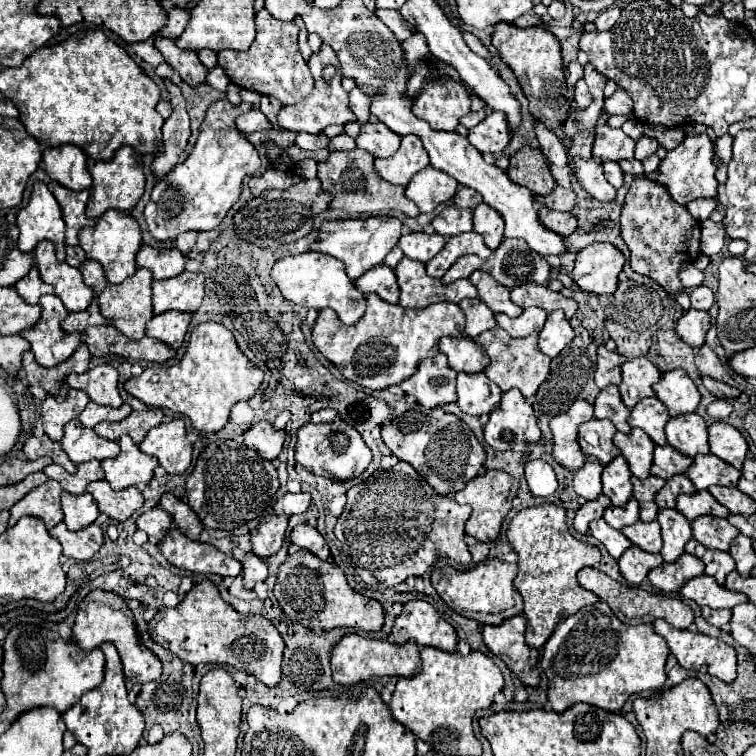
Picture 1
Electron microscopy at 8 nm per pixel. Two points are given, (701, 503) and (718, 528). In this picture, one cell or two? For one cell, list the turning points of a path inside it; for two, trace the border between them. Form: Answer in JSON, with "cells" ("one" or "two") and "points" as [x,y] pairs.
{"cells":"two","points":[[691,522],[695,521],[695,519],[697,519],[697,517],[700,517],[701,515],[714,515],[717,517],[727,518]]}

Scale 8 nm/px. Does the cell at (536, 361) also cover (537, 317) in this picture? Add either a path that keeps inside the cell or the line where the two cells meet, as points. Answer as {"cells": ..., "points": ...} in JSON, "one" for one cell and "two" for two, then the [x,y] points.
{"cells":"two","points":[[498,326],[502,327],[512,338],[515,339],[522,339],[523,337],[527,337],[527,335],[531,335],[532,332],[538,332]]}

